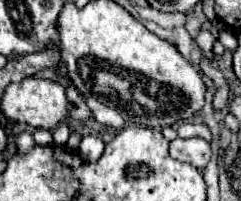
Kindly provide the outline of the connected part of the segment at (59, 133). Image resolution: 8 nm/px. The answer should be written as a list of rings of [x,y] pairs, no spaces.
[[[66,123],[59,124],[53,131],[54,145],[64,147],[69,139],[70,132],[70,128]]]

